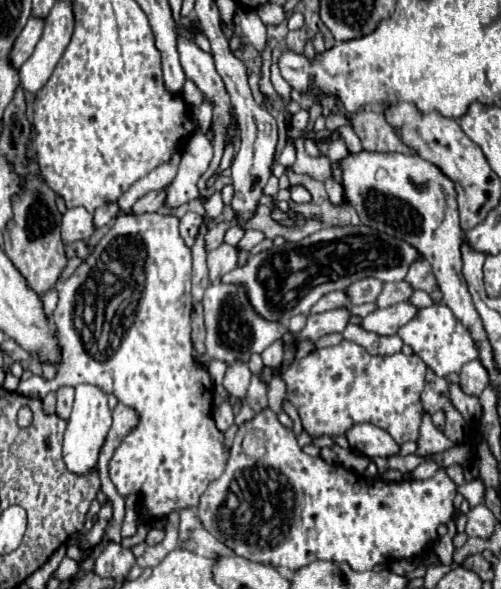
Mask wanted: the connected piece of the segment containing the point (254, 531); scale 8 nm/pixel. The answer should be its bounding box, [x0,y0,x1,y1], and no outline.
[200,408,457,572]

